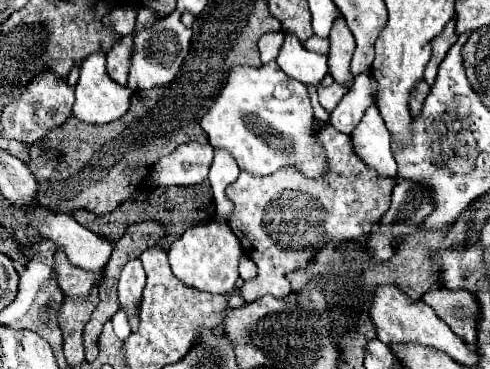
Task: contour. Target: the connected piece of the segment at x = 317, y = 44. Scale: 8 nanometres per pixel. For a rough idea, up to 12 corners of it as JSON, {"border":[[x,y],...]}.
{"border":[[310,37],[306,49],[328,53],[328,39]]}

